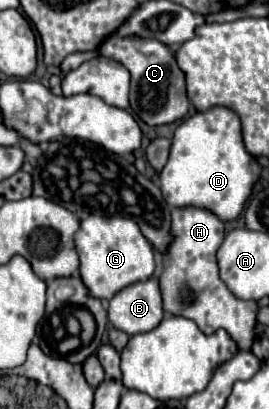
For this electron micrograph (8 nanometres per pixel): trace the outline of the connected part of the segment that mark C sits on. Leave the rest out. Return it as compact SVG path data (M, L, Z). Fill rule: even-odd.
M110 37L100 47L100 55L122 63L130 71L130 107L148 125L174 123L182 119L190 109L186 95L186 75L182 69L178 69L174 53L176 51L162 41L142 37Z

